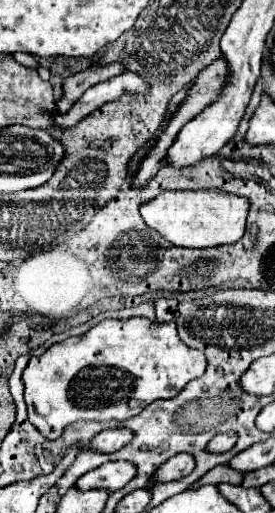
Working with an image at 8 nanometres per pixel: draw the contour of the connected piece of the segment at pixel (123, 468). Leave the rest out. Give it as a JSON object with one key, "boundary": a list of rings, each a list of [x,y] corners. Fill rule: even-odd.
{"boundary":[[[112,461],[112,463],[100,465],[98,469],[82,475],[78,479],[76,487],[82,489],[82,491],[88,491],[88,489],[118,491],[128,481],[132,481],[134,475],[136,475],[136,465],[132,461]]]}

